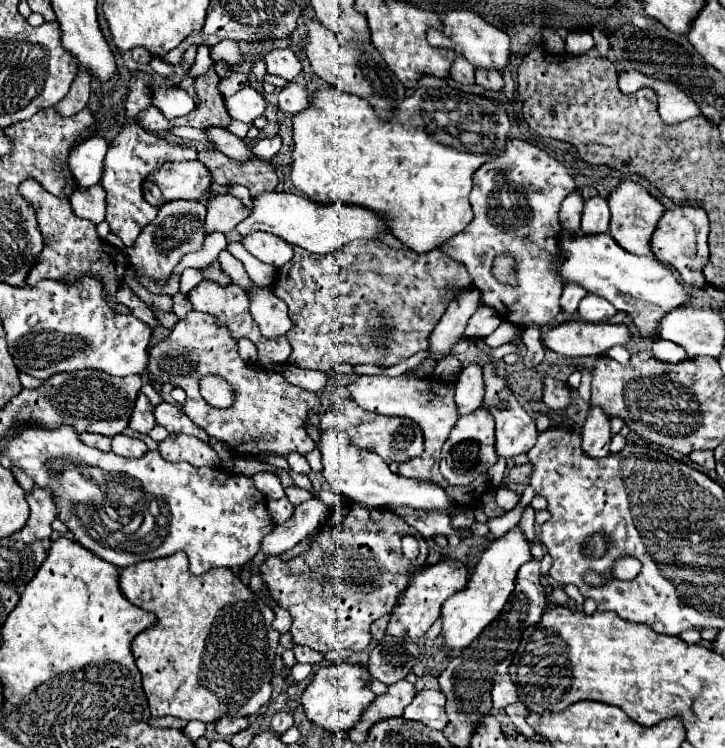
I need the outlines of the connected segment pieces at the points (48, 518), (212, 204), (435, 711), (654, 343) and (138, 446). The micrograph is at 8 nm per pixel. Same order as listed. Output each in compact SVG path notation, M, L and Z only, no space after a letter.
M35 486L35 490L27 494L27 502L31 506L29 520L19 532L13 534L13 540L23 540L27 544L33 544L37 540L47 540L51 536L51 522L57 516L51 496L47 494L47 490Z
M233 194L215 196L207 202L207 218L205 218L205 230L207 232L231 232L241 220L245 220L253 210L243 206L239 198Z
M421 690L403 712L405 720L417 720L433 730L443 730L447 724L445 698L439 690Z
M653 336L653 338L641 338L641 340L647 340L649 346L651 346L651 352L657 360L661 362L667 362L667 364L677 364L677 362L683 362L687 360L687 352L683 350L683 346L679 344L673 344L669 340L663 340L659 336Z
M117 434L113 438L113 452L117 456L123 456L123 458L139 458L147 452L147 446L139 438L129 438L129 436Z

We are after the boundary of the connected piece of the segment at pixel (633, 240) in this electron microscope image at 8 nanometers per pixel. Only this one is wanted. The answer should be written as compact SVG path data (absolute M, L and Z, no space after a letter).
M623 180L609 196L609 208L611 208L611 226L609 226L609 234L615 238L615 242L619 242L619 246L623 246L627 252L637 254L637 256L649 256L655 258L655 254L651 252L651 238L653 232L657 228L657 222L661 220L665 208L663 204L649 194L649 190L645 186L641 186L639 182L633 180Z

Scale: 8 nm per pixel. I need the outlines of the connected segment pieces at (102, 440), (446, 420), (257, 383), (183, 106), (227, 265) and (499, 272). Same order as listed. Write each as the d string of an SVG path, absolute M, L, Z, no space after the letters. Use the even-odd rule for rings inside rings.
M79 434L79 438L87 444L87 446L93 446L93 448L99 448L103 452L109 452L111 450L111 438L109 436L103 436L103 434Z
M359 376L357 380L349 382L349 392L353 396L353 400L369 410L369 412L377 412L377 414L395 414L399 412L399 416L411 418L415 420L425 436L425 452L419 458L411 458L409 462L399 464L399 472L407 478L443 478L439 472L439 456L443 442L447 440L449 432L453 430L455 422L457 422L457 406L455 406L455 398L453 398L453 386L443 386L443 382L435 382L433 376L429 378L407 378L397 376L397 378L389 378L389 376Z
M189 312L187 320L179 320L171 334L149 350L147 378L183 388L187 392L187 406L183 406L183 412L209 436L229 444L237 456L261 452L283 456L291 450L307 454L315 448L315 442L305 430L305 422L311 408L319 408L319 396L289 384L277 372L269 372L257 364L245 364L237 354L237 344L231 334L217 326L215 318L205 312ZM207 374L217 374L233 386L235 400L229 408L213 408L201 396L199 382Z
M155 88L153 106L163 110L167 118L177 118L194 110L195 102L183 88Z
M223 250L223 252L219 254L219 264L221 264L221 270L231 278L233 284L241 286L243 290L249 290L251 278L249 278L243 262L239 262L229 250Z
M501 254L497 260L494 260L493 274L499 282L515 286L517 281L515 280L514 258L507 256L507 254Z

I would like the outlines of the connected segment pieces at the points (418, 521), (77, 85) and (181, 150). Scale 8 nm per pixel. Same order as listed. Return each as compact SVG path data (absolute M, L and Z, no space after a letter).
M393 508L397 514L403 514L405 522L413 528L417 528L425 538L433 538L435 534L443 534L443 536L459 536L459 530L455 530L455 526L451 526L451 516L447 512L439 512L439 510L399 510Z
M79 68L79 74L77 74L75 82L71 84L67 98L63 98L63 102L55 104L55 110L59 110L59 114L63 114L63 116L73 116L75 112L81 112L89 100L89 92L91 92L89 84L91 84L89 70Z
M141 70L131 72L131 78L127 82L127 102L125 102L125 124L121 126L121 132L115 136L115 140L109 146L109 152L105 156L101 186L107 192L107 222L111 226L111 232L121 236L125 246L131 246L139 232L147 226L147 222L153 222L159 208L151 206L143 198L143 182L149 174L159 170L165 162L183 162L183 160L195 160L197 150L193 146L185 144L173 144L167 138L161 138L149 130L145 130L137 122L137 114L147 110L151 106L151 86L153 76Z

